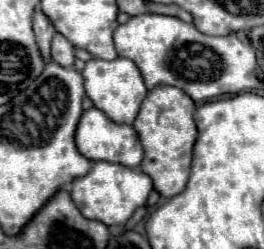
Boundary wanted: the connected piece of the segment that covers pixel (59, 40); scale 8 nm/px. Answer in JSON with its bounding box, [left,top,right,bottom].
[51,33,75,67]

